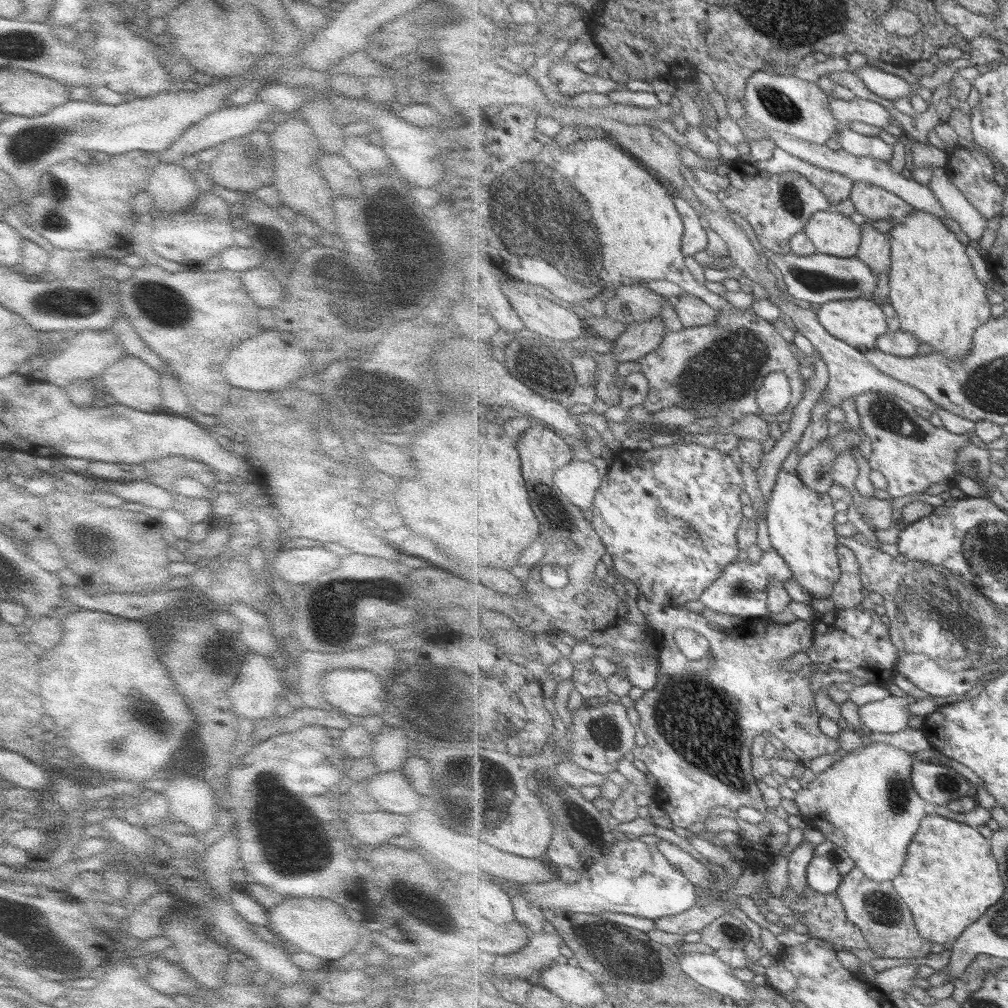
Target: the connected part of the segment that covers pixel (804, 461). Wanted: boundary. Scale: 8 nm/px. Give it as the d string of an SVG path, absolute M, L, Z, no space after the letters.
M826 438L819 446L811 449L811 452L801 456L795 471L806 486L819 494L826 494L836 484L832 474L838 455L831 448L829 439L831 438Z

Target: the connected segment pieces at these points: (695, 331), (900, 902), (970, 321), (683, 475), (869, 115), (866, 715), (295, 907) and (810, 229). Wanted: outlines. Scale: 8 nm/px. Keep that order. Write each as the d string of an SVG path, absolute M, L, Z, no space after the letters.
M752 307L734 309L734 312L720 312L715 323L705 327L684 327L679 331L667 332L661 344L638 362L638 369L650 382L650 393L643 404L650 412L659 412L663 408L677 406L694 411L700 418L719 417L727 414L734 421L741 420L746 414L762 416L756 394L764 380L772 372L783 372L788 376L792 388L793 408L804 397L806 380L801 376L799 360L793 356L789 342L777 332L775 324L761 320Z
M856 866L847 876L844 876L843 882L839 885L836 893L844 904L848 919L862 930L870 944L869 949L881 958L911 959L931 954L933 942L920 935L920 931L916 927L915 918L912 915L912 910L896 891L893 881L877 882L869 878L864 871Z
M916 209L902 222L895 223L889 234L892 246L889 298L899 315L902 330L913 333L921 344L929 344L932 352L944 354L947 358L964 358L973 348L976 330L992 319L992 302L987 298L990 287L977 280L967 245L949 231L937 215Z
M675 443L652 448L651 450L627 450L619 448L613 452L611 465L602 478L602 484L597 491L592 507L592 524L605 542L607 553L612 557L613 567L617 572L637 586L640 593L659 606L683 607L685 602L700 600L701 595L720 577L724 570L738 561L739 546L737 546L737 530L741 526L743 504L739 500L741 492L745 492L744 475L730 452L721 453L719 450L708 448L707 445L696 443Z
M830 94L830 104L828 105L841 127L847 126L849 122L863 122L883 129L893 122L887 108L873 100L854 96L849 100L842 100Z
M891 695L879 702L870 702L865 706L858 707L859 719L864 728L868 728L871 733L895 734L909 727L909 715L911 711L908 709L908 704L913 702L911 696L897 697Z
M285 898L281 905L268 911L268 926L273 926L273 934L281 934L283 940L299 946L303 952L315 954L323 960L343 958L358 941L359 924L345 914L344 908L331 900L311 900L311 898Z
M833 207L815 213L805 225L804 233L819 253L839 258L855 257L862 243L862 225Z

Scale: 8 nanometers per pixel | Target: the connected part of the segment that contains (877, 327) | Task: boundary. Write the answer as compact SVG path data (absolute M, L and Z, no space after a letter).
M863 298L836 300L822 304L818 311L820 323L837 339L860 351L876 349L877 339L889 331L888 318L879 303Z

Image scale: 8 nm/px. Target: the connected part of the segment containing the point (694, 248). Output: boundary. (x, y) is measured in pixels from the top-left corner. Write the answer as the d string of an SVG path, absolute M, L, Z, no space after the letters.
M675 194L676 207L684 219L684 236L682 250L685 256L693 256L701 250L706 250L708 245L708 228L699 213L691 206L688 200Z

